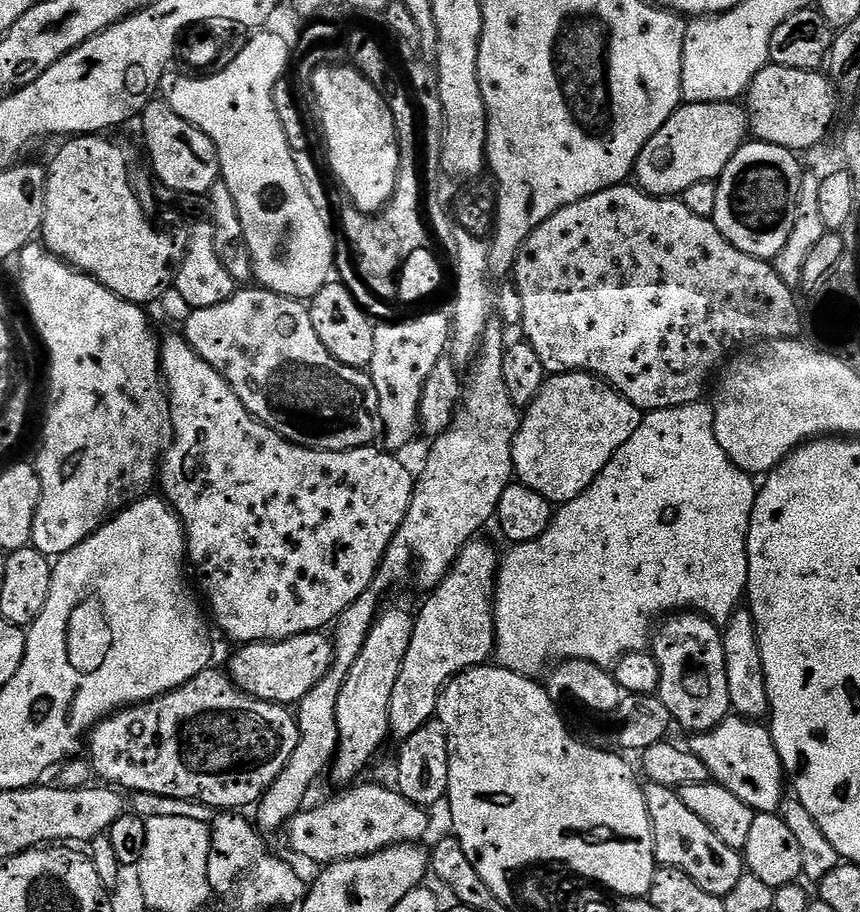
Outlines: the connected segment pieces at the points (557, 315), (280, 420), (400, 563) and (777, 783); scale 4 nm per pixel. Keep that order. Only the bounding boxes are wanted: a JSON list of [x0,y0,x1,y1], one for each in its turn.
[[514,187,802,413],[182,286,380,452],[254,319,522,834],[690,715,786,814]]

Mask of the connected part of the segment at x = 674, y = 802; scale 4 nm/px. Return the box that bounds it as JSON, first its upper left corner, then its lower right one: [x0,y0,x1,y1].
[643,783,746,896]

